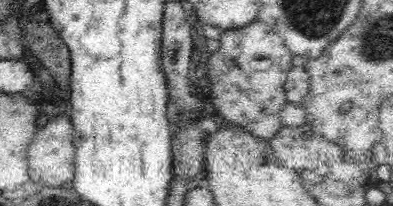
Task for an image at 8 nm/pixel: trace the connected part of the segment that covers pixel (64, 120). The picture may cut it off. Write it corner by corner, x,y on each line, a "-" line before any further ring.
70,114
56,116
36,132
27,148
27,163
32,184
46,182
50,186
62,186
68,178
72,178
70,174
75,163
75,146

